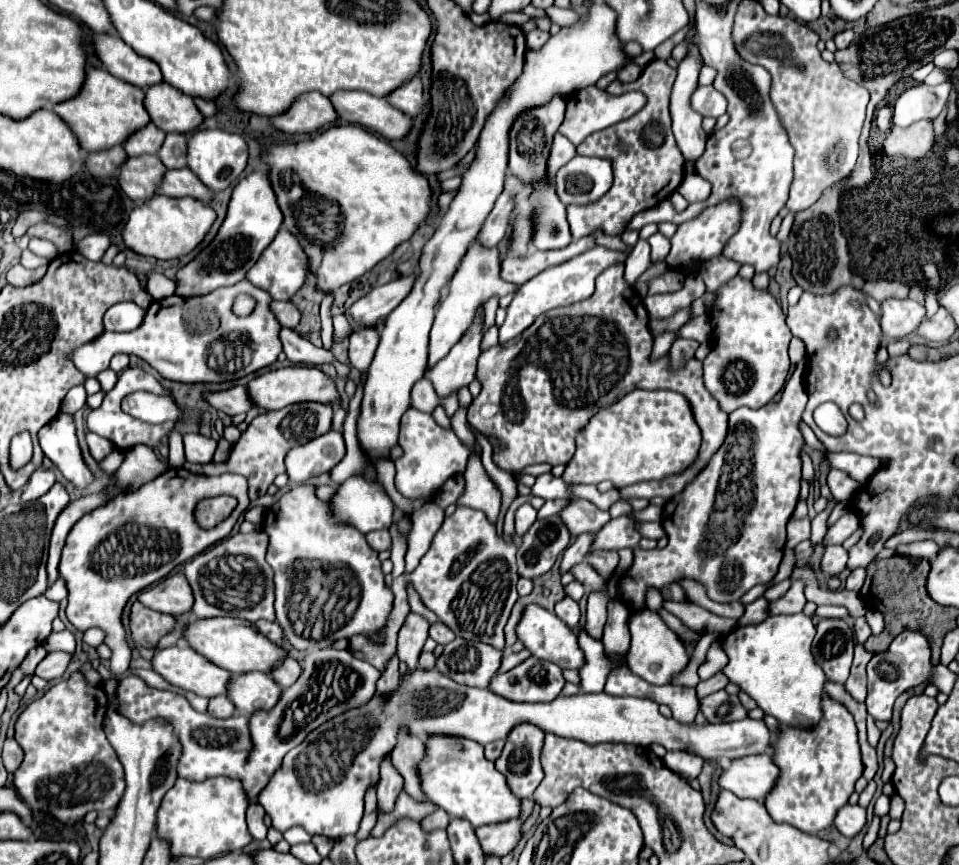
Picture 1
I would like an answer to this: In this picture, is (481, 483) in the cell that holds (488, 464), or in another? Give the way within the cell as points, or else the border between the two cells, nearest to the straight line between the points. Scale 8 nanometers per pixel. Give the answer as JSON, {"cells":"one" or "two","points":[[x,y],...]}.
{"cells":"two","points":[[481,456],[485,471],[495,482],[502,494],[501,508],[496,525]]}

